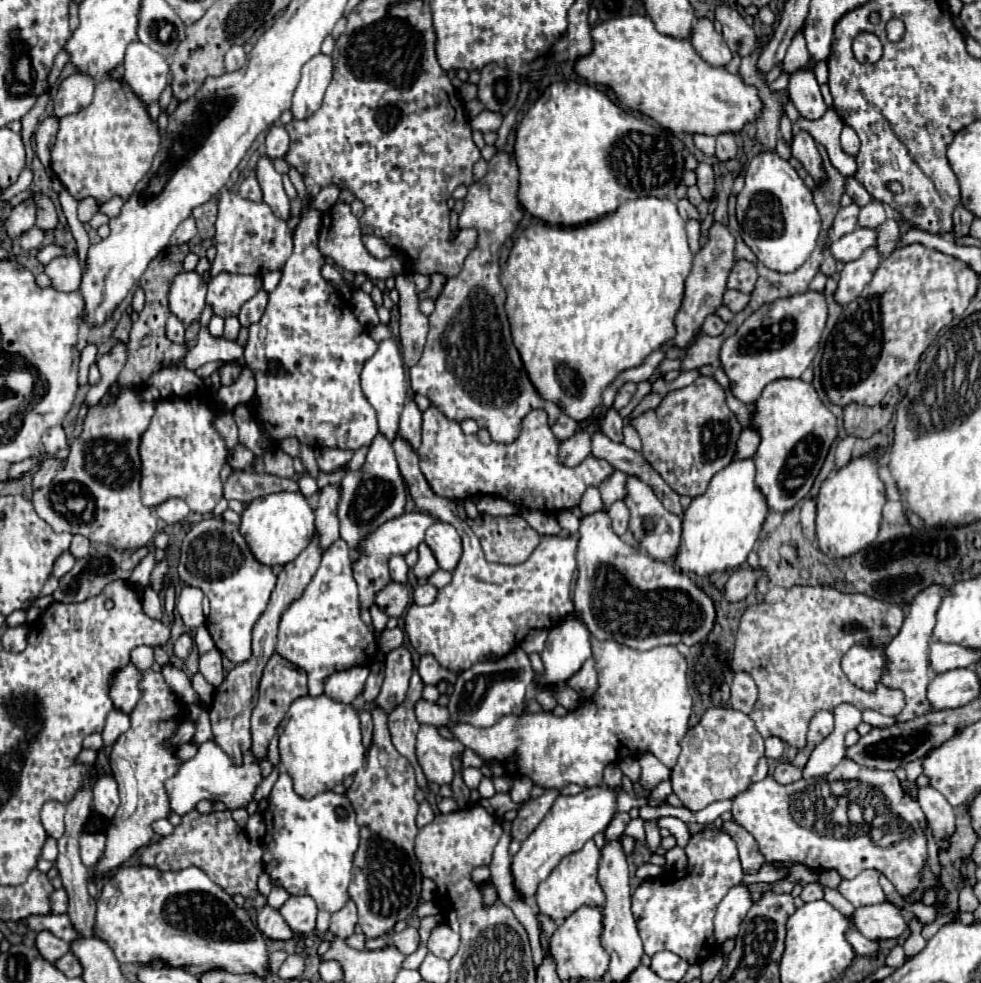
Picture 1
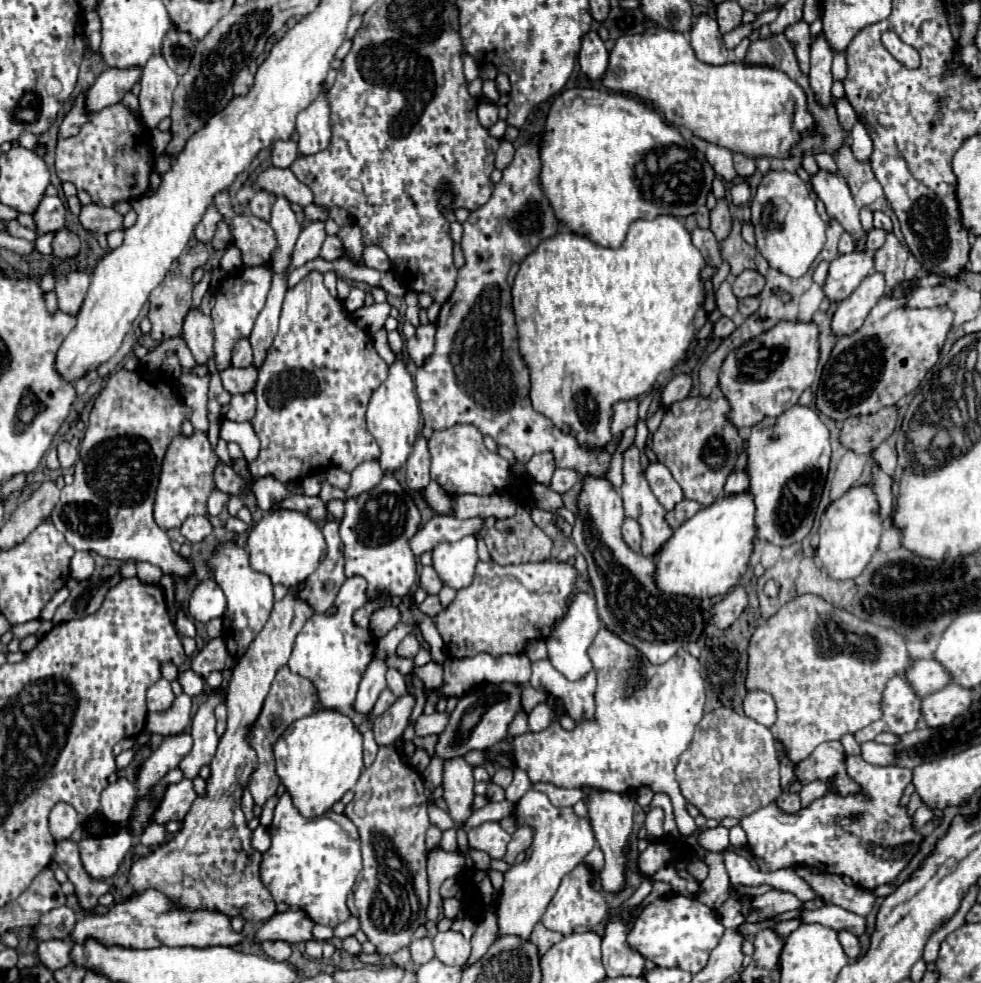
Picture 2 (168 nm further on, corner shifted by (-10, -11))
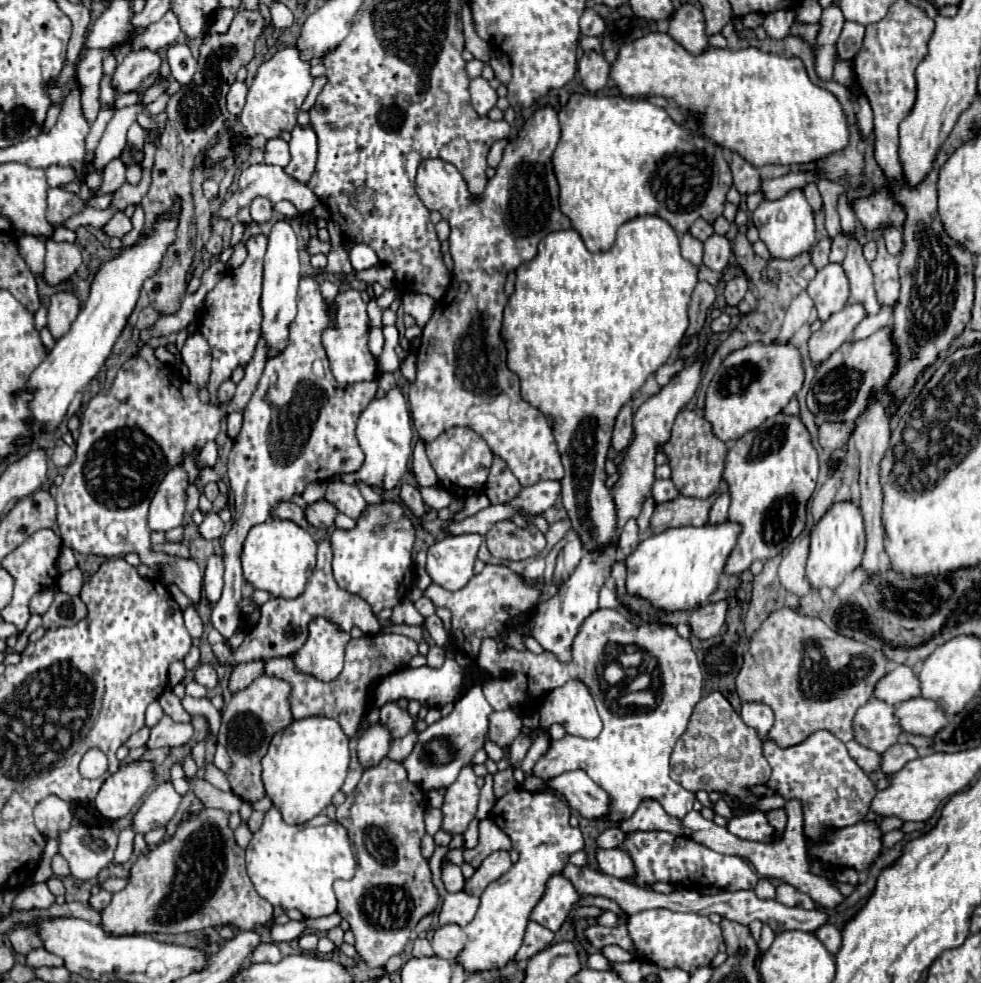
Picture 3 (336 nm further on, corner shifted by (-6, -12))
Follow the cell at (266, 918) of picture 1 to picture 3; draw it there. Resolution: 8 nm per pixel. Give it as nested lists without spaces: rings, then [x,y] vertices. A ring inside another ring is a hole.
[[[274,942],[272,944],[260,944],[252,952],[252,962],[278,962],[280,958],[282,958],[282,954]]]

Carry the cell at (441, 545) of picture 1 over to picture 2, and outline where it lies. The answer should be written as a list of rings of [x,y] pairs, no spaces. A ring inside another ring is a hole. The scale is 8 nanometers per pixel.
[[[468,535],[456,543],[440,543],[432,549],[432,567],[444,585],[452,589],[468,587],[478,563],[476,537]]]

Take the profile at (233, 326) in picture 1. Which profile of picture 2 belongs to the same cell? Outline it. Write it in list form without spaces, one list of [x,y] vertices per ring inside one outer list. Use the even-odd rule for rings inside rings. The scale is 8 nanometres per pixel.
[[[246,339],[238,341],[232,351],[232,365],[234,367],[248,367],[252,365],[252,347]]]

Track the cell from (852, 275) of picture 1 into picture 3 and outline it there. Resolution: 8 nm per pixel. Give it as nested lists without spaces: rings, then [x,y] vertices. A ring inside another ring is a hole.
[[[860,302],[846,304],[840,312],[832,314],[822,324],[822,328],[812,334],[812,338],[808,342],[812,362],[818,366],[836,348],[840,348],[840,344],[844,344],[844,340],[848,340],[852,336],[854,328],[860,324],[860,320],[864,316],[866,316],[866,310],[864,310],[864,304],[860,304]]]

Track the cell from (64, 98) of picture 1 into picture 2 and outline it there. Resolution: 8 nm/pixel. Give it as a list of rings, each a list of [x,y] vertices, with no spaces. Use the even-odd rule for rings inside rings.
[[[128,67],[128,69],[106,69],[94,85],[86,93],[86,107],[90,113],[100,111],[108,105],[120,103],[122,97],[140,83],[140,71],[142,67]]]

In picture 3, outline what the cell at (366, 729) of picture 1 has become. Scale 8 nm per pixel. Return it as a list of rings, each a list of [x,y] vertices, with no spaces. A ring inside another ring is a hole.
[[[352,750],[352,762],[350,762],[348,776],[346,776],[346,782],[344,782],[344,786],[342,786],[342,792],[344,792],[344,794],[350,794],[350,792],[356,788],[356,784],[360,782],[360,778],[362,778],[362,766],[360,766],[360,762],[358,762],[356,752]]]

